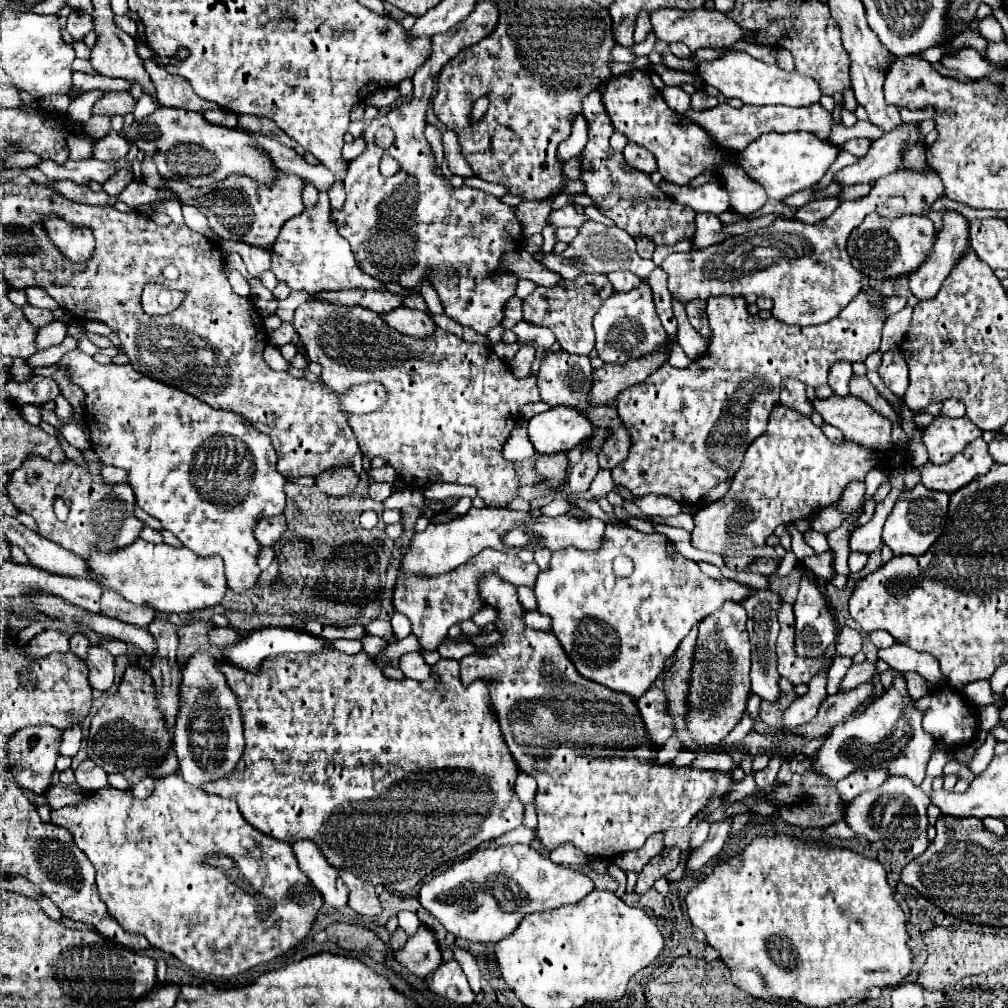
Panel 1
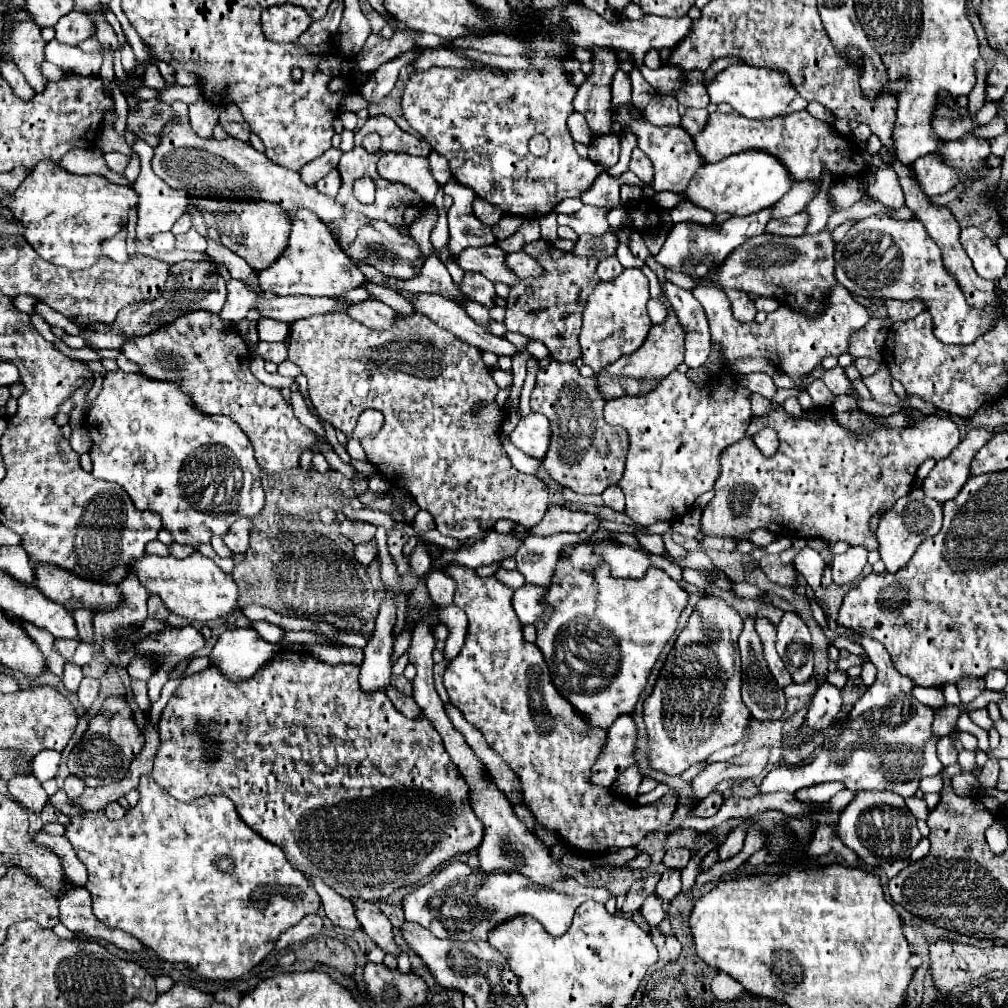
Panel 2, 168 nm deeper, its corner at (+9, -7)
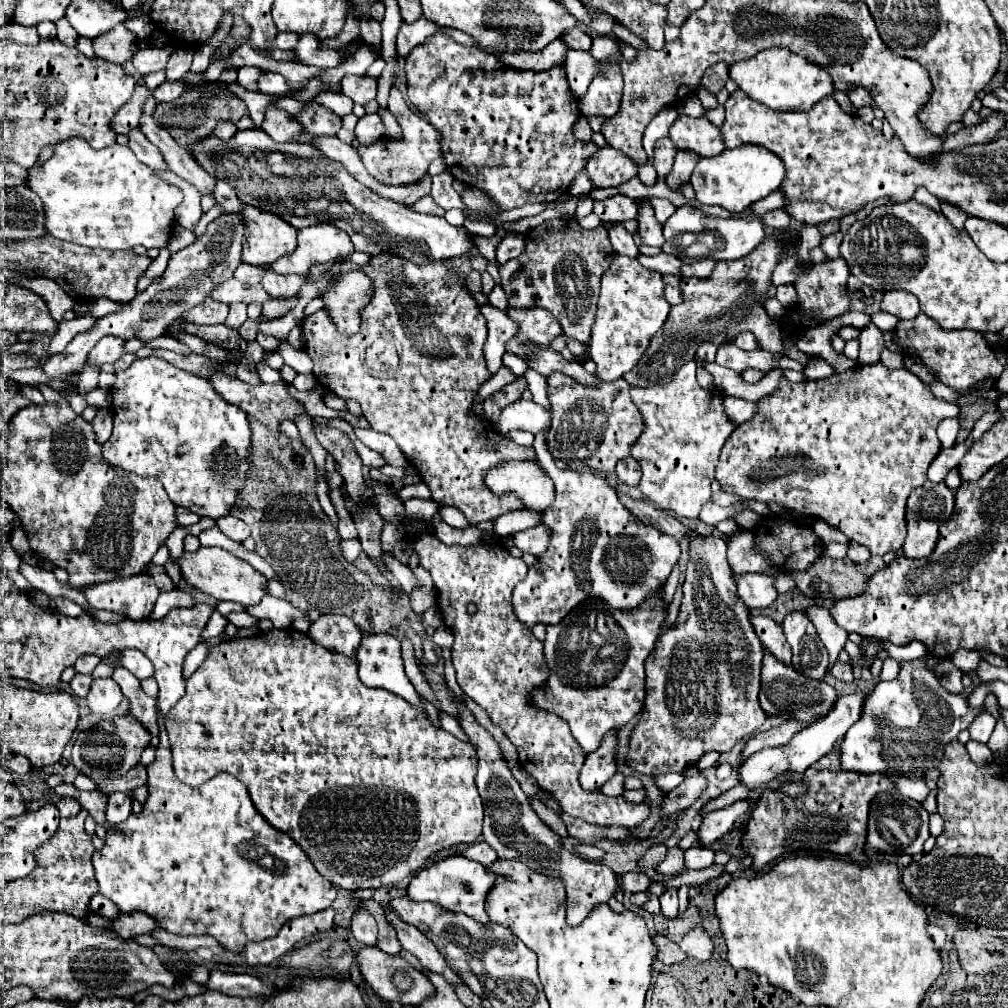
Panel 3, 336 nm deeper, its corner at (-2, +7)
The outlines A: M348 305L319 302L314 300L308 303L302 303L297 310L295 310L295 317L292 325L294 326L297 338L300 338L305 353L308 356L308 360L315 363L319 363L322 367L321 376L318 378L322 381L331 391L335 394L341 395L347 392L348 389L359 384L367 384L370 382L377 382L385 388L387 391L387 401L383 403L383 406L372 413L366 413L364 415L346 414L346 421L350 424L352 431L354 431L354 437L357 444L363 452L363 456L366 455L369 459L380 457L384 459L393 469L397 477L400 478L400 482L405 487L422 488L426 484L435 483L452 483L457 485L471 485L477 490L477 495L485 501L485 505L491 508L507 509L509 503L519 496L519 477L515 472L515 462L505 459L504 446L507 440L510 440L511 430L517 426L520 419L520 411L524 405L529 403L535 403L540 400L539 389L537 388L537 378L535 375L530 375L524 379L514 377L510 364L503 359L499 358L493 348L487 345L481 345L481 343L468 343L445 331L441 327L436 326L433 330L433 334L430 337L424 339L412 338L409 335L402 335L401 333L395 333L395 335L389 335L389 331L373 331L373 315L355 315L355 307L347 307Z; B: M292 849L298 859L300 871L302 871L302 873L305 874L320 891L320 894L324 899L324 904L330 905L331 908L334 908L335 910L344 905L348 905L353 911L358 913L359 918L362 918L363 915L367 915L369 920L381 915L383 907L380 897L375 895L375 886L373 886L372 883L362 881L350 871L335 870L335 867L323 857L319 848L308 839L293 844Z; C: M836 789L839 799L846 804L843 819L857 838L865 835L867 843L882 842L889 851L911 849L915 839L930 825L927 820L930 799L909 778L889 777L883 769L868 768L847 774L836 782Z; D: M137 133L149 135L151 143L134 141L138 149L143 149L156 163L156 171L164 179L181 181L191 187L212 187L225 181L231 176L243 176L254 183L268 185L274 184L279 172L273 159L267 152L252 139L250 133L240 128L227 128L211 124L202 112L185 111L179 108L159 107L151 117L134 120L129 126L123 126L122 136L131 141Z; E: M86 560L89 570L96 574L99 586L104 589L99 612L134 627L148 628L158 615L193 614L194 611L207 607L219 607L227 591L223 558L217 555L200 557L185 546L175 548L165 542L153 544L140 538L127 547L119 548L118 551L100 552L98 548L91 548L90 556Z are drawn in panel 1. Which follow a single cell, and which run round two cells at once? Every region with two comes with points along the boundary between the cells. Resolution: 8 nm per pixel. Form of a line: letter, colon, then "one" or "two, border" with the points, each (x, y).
A: one
B: two, border (338, 870), (340, 879), (348, 890), (348, 904)
C: two, border (888, 776), (873, 790), (865, 790), (855, 795), (848, 804)
D: one
E: two, border (104, 590), (115, 590), (136, 605), (149, 605), (157, 615)

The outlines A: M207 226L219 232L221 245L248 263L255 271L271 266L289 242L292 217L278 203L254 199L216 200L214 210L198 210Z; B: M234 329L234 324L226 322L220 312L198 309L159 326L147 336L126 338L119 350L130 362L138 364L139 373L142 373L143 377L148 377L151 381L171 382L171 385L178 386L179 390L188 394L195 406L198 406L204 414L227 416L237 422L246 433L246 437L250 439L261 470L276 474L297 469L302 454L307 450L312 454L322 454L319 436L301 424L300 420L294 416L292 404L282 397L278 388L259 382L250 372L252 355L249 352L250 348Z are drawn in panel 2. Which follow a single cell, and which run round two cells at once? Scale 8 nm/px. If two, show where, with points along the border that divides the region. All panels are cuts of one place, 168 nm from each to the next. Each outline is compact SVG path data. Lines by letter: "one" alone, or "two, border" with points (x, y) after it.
A: one
B: one

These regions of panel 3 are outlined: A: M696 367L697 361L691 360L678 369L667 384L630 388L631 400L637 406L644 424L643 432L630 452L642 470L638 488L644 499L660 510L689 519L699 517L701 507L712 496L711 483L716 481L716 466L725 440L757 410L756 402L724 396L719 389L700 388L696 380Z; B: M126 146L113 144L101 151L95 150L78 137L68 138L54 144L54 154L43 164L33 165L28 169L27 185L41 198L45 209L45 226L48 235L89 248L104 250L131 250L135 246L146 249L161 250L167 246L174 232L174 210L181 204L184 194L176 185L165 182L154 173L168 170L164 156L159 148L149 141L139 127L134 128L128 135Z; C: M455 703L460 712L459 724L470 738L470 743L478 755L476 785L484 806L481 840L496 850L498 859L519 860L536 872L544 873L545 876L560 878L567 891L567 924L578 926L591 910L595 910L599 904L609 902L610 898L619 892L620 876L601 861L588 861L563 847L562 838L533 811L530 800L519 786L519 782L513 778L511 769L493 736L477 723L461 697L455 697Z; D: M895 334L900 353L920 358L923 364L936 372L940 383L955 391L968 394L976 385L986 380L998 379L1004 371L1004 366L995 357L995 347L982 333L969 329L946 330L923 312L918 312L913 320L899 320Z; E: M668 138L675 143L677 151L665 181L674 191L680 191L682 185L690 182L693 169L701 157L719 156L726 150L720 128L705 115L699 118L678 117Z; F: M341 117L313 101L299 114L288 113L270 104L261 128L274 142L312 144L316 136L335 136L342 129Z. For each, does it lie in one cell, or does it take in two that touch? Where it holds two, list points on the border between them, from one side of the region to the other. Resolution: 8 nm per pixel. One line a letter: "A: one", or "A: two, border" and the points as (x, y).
A: two, border (724, 396), (722, 400), (723, 411), (735, 427)
B: two, border (128, 145), (133, 154), (153, 170)
C: one
D: one
E: two, border (677, 150), (688, 148), (702, 156)
F: two, border (292, 116), (302, 129), (297, 139)

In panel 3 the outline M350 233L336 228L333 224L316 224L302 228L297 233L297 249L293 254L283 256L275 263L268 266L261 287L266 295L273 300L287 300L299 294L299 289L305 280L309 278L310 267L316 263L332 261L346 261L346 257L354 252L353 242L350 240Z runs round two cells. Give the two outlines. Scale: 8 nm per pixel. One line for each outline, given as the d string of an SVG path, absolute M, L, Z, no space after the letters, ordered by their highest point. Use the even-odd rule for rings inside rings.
M316 224L302 228L297 233L297 249L293 254L283 256L275 263L268 266L276 274L298 274L305 275L310 272L310 267L316 263L332 261L346 261L346 257L354 252L353 242L350 240L350 233L336 228L333 224Z
M267 268L262 282L261 287L264 288L266 295L273 300L287 300L287 298L293 298L299 294L299 289L305 280L309 278L309 274L298 275L298 274L276 274L272 272L270 268Z

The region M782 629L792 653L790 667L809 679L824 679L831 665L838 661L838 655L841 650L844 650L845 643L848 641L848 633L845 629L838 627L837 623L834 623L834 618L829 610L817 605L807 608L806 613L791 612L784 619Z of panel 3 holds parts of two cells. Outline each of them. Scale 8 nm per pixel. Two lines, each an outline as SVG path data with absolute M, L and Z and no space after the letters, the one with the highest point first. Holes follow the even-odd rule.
M812 605L806 609L806 616L815 626L817 635L829 652L829 665L833 665L835 661L838 661L841 650L844 650L845 643L848 641L848 633L834 623L834 618L827 608Z
M791 612L787 615L782 623L782 629L786 638L786 643L789 643L790 652L790 667L794 668L802 676L809 679L822 680L830 669L829 652L825 648L823 641L817 635L817 630L809 617L804 612Z

